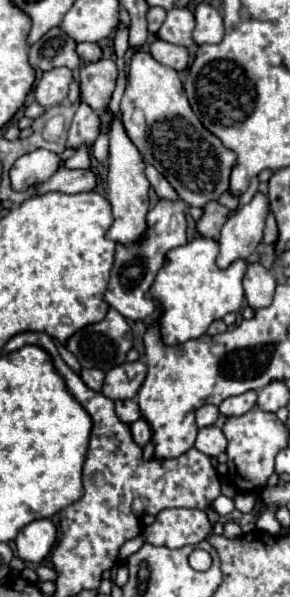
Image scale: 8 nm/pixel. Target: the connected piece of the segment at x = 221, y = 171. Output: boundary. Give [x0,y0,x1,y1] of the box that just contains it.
[120,50,236,208]

